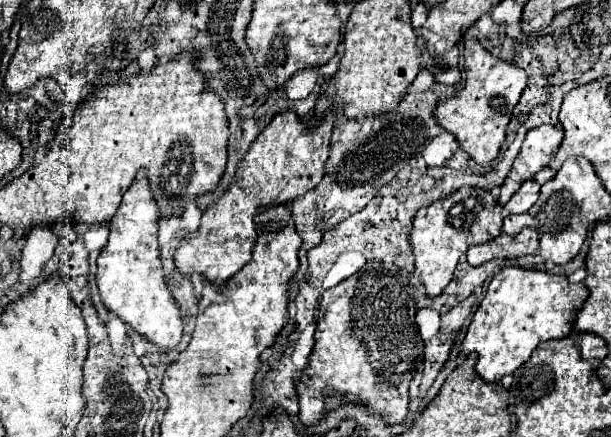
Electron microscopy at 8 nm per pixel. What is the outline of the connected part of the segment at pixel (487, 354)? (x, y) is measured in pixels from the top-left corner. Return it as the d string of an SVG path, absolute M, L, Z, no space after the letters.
M504 267L492 279L486 297L474 313L460 353L478 353L478 375L488 383L496 383L524 365L542 341L564 339L572 331L586 297L588 287L584 283L570 283L564 275Z

